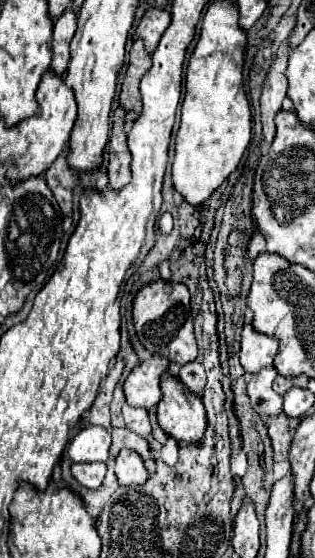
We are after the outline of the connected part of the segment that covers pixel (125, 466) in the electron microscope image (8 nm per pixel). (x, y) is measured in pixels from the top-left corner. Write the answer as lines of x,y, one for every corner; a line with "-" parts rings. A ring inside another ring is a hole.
122,449
114,459
114,473
120,485
142,485
148,479
148,471
138,453

